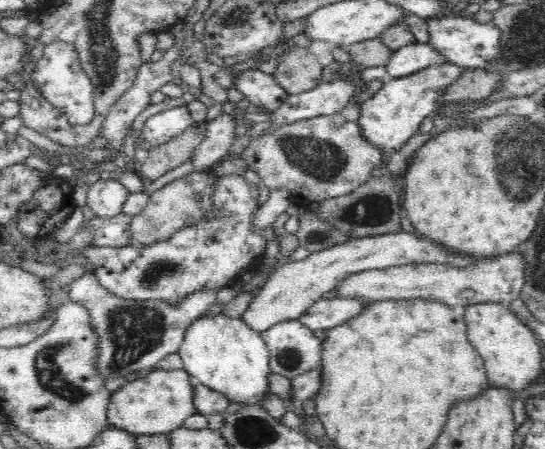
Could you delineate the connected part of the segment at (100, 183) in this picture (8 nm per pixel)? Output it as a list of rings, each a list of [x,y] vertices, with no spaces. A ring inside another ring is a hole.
[[[105,175],[89,188],[87,204],[98,217],[113,217],[122,213],[123,204],[129,194],[120,181]]]

